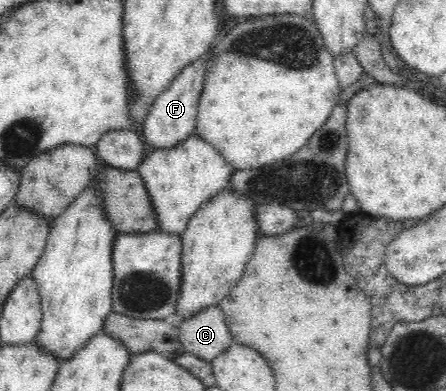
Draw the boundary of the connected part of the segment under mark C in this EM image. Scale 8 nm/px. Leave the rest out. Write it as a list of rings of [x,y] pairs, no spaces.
[[[219,306],[198,312],[176,325],[184,353],[206,362],[211,363],[233,343]]]

